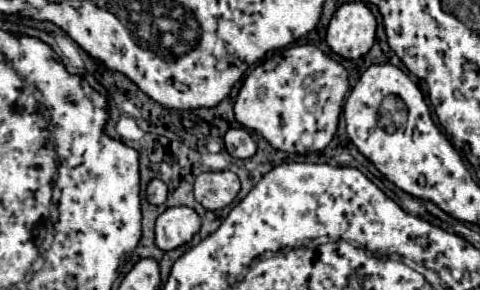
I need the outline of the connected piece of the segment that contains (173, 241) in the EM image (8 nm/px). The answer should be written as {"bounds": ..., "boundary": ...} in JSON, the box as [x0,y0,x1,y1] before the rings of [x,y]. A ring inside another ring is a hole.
{"bounds":[156,207,200,251],"boundary":[[[170,207],[156,219],[156,247],[162,251],[188,243],[200,229],[200,217],[190,207]]]}

